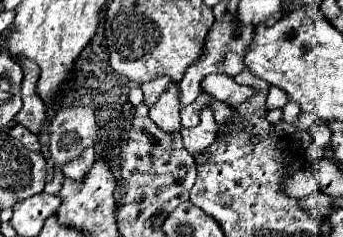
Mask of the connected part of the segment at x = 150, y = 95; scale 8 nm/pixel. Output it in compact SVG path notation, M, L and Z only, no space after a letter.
M157 77L155 81L147 81L147 83L143 83L143 85L141 85L141 91L145 93L145 103L147 103L149 107L155 105L155 101L161 97L163 89L165 89L169 83L171 83L169 77Z

